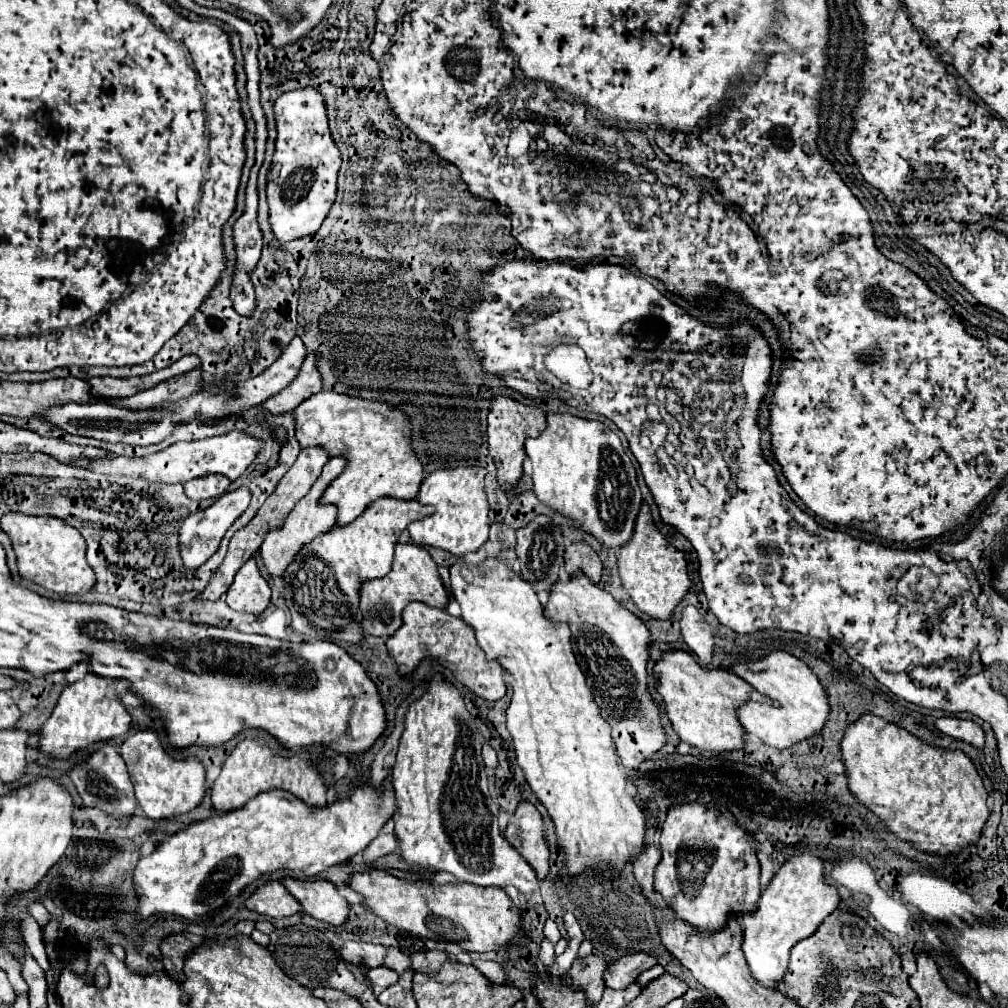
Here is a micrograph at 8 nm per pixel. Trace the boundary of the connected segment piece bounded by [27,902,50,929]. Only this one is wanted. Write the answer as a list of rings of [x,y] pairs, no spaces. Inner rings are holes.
[[[29,903],[28,912],[34,917],[41,929],[43,929],[50,920],[50,915],[42,903]]]

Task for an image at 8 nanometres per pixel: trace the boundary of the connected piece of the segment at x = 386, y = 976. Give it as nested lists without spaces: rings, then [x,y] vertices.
[[[387,967],[367,969],[367,971],[365,971],[365,977],[367,977],[367,979],[371,981],[371,985],[377,987],[377,989],[385,989],[385,987],[397,983],[397,979],[399,979],[399,975],[397,975],[395,971],[391,971],[391,969],[387,969]]]

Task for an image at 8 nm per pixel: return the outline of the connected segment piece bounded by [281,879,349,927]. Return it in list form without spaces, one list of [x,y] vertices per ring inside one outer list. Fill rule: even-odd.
[[[281,881],[287,891],[301,903],[303,911],[327,925],[343,925],[349,915],[349,903],[339,895],[337,887],[329,881]]]

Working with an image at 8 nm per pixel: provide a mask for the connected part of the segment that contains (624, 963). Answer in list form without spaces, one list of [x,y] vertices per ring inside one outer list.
[[[633,953],[633,955],[625,955],[613,963],[609,963],[605,975],[603,975],[603,981],[605,981],[605,987],[611,987],[611,989],[623,989],[623,987],[629,987],[631,983],[637,981],[637,977],[653,967],[657,963],[657,959],[653,955],[645,955],[645,953]]]

